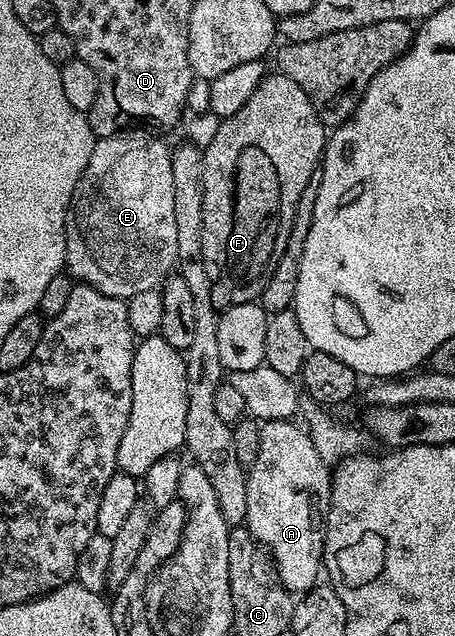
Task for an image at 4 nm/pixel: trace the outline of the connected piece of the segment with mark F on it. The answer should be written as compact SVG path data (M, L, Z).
M266 74L244 106L219 123L216 134L204 145L202 154L202 264L211 277L258 275L261 277L271 267L280 241L284 234L289 233L290 226L294 223L294 211L298 208L298 200L304 194L304 190L311 187L312 181L319 171L327 139L328 129L316 114L312 102L308 102L308 94L304 94L304 90L300 90L300 86L296 86L296 82L292 82L292 78L281 74L275 74L275 76Z

